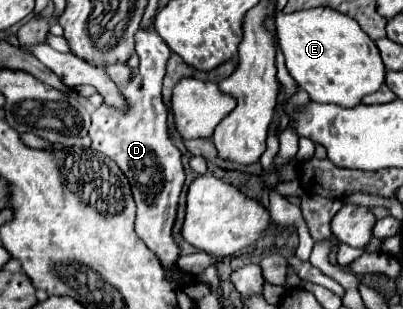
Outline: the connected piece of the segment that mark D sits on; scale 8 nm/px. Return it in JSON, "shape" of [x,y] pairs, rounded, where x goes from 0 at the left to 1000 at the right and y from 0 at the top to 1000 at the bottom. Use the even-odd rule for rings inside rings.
{"shape":[[[385,58],[365,91],[345,91],[335,110],[335,175],[345,181],[345,227],[325,272],[300,278],[300,298],[320,324],[315,362],[270,356],[270,343],[246,343],[226,369],[221,447],[226,479],[266,498],[320,576],[330,641],[340,660],[335,751],[365,790],[365,803],[400,841],[404,867],[419,880],[439,926],[464,913],[439,841],[449,835],[449,803],[434,783],[429,731],[444,673],[444,634],[459,595],[459,550],[449,531],[449,485],[424,460],[414,427],[414,350],[400,324],[400,272],[409,246],[409,207],[424,181],[419,149],[395,123],[385,97]]]}

